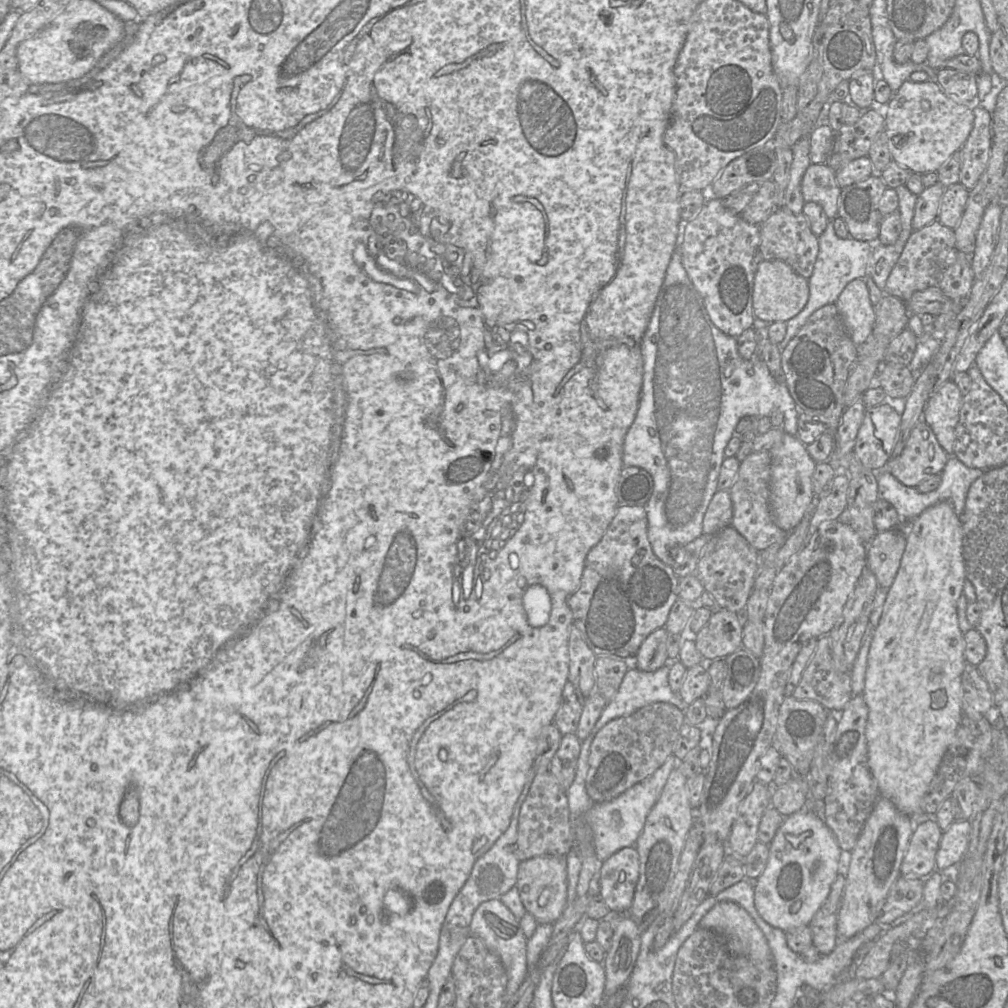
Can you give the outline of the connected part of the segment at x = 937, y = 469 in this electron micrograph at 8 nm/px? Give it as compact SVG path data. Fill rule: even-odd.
M921 420L911 430L902 453L888 461L887 471L903 485L917 487L933 475L941 474L949 457L932 428Z

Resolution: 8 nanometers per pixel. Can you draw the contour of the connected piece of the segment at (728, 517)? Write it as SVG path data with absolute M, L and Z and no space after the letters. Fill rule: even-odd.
M718 490L713 495L703 519L703 534L712 536L731 525L733 505L728 490Z

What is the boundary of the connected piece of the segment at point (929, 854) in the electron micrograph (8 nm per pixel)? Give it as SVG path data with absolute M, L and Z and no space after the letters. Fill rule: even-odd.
M935 821L915 825L900 867L901 876L927 878L936 870L936 854L942 834Z

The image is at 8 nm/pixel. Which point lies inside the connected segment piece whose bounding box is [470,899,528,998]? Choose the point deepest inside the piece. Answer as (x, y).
(492, 922)

